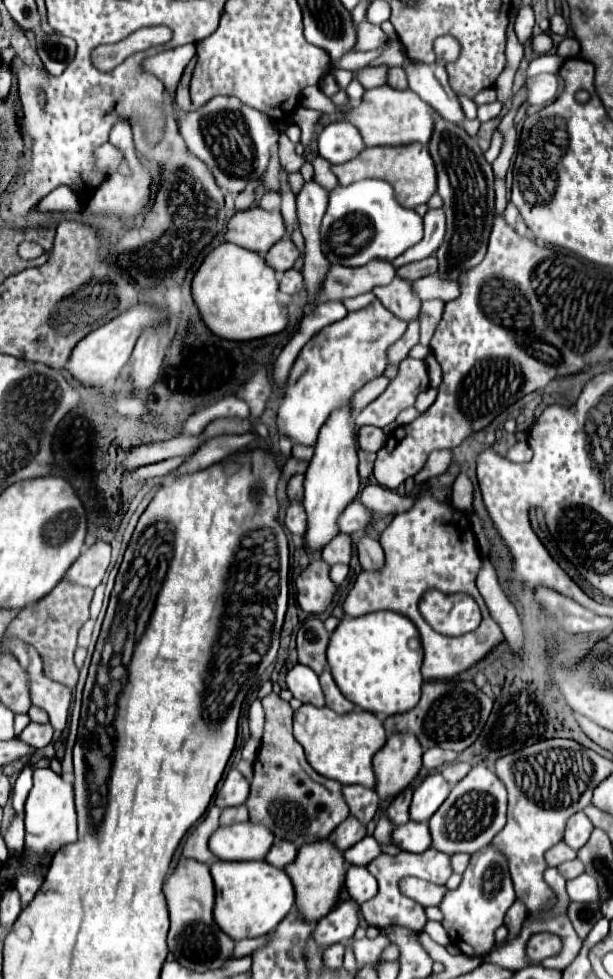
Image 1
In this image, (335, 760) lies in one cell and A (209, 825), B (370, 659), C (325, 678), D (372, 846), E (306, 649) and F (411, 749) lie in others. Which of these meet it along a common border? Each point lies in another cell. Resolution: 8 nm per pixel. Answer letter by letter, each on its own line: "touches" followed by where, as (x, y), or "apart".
A: apart
B: touches (367, 711)
C: touches (336, 711)
D: apart
E: apart
F: touches (372, 760)

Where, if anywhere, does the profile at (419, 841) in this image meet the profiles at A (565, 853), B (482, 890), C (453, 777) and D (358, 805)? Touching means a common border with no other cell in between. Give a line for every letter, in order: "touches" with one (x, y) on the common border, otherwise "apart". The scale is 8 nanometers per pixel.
A: apart
B: apart
C: apart
D: apart

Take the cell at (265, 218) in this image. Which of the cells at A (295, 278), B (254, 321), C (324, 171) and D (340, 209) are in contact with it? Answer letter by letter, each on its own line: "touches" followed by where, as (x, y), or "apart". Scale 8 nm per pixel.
A: apart
B: touches (245, 248)
C: apart
D: apart

